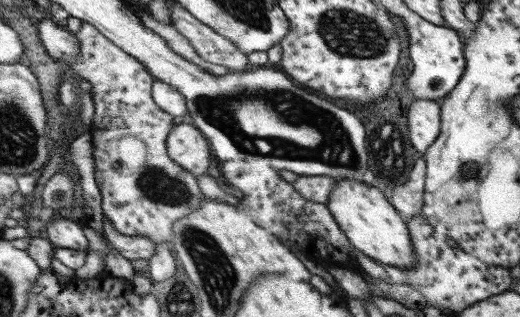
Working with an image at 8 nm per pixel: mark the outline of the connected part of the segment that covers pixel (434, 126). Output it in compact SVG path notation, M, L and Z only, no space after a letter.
M434 100L412 102L408 111L408 125L412 145L425 155L441 134L442 105Z

